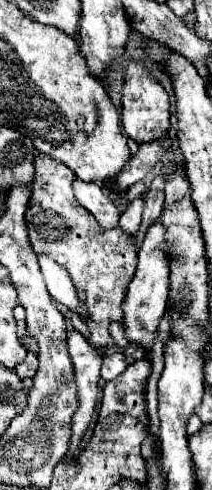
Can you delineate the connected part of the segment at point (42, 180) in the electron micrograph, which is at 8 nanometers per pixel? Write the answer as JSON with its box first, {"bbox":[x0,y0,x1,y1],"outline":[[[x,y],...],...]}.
{"bbox":[26,153,138,347],"outline":[[[38,153],[34,159],[34,177],[36,181],[32,183],[32,195],[28,201],[28,211],[26,211],[26,227],[30,233],[30,243],[34,253],[48,253],[56,263],[64,265],[76,285],[76,289],[86,291],[88,295],[88,313],[90,317],[86,319],[86,325],[90,329],[90,343],[94,347],[108,347],[112,345],[112,337],[108,335],[108,323],[110,321],[122,321],[122,301],[126,297],[126,287],[132,281],[132,275],[136,271],[136,261],[138,261],[138,249],[132,245],[132,239],[128,233],[124,233],[120,227],[106,231],[96,225],[96,219],[76,201],[74,191],[72,191],[72,181],[76,175],[60,161],[46,153]]]}

